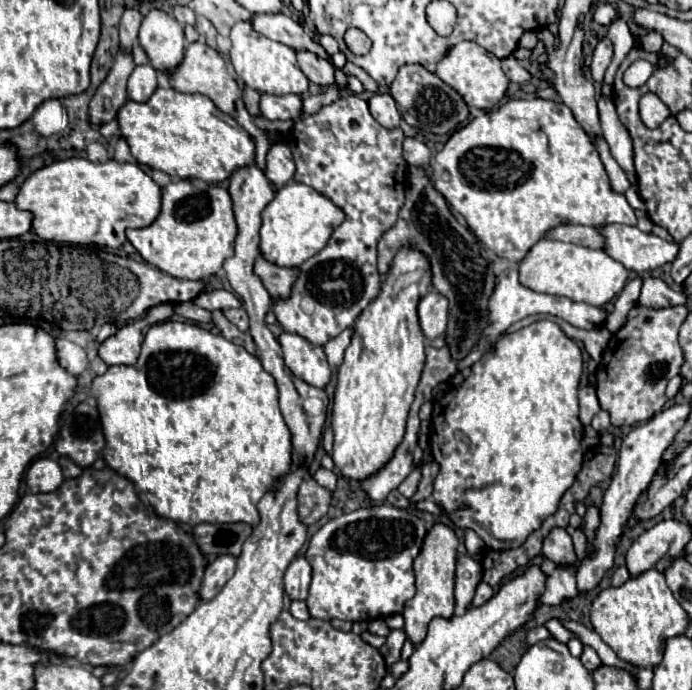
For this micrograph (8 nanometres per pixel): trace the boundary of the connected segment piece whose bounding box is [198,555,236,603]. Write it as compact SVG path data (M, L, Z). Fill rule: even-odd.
M220 555L214 563L206 567L198 591L200 603L210 601L210 597L216 597L220 593L222 585L226 585L226 581L234 575L234 567L236 567L236 559L232 555Z

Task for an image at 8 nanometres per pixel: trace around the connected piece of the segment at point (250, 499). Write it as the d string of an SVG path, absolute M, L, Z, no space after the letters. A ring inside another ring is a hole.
M164 321L156 323L148 329L140 357L136 365L120 365L120 367L108 367L108 371L94 379L92 393L98 401L100 421L106 437L104 447L104 459L106 463L116 471L122 473L122 477L130 477L134 481L134 489L144 505L154 507L154 511L160 517L172 519L176 523L188 523L188 525L200 525L200 523L246 523L250 527L258 525L258 501L270 493L276 487L276 481L284 479L290 471L292 463L292 443L290 443L290 431L286 429L286 421L282 421L282 413L278 409L278 389L274 385L274 377L264 371L262 363L250 355L244 347L224 339L222 335L212 335L204 327L196 323L182 323L182 321Z

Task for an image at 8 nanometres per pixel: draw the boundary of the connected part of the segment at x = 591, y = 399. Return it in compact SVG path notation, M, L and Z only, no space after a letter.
M580 385L578 389L578 399L580 399L580 421L584 427L590 425L592 417L600 411L596 389L590 385Z

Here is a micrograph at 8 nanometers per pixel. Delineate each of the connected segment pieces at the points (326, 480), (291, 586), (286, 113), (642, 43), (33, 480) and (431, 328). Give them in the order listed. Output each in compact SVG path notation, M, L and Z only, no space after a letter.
M320 467L314 474L314 479L323 487L334 491L338 481L338 476L334 471Z
M300 555L286 569L286 575L284 575L284 591L290 595L290 599L302 599L304 601L306 595L308 595L310 579L312 579L310 563L306 561L304 555Z
M262 95L262 117L274 119L298 119L302 115L300 95Z
M648 31L644 37L636 39L636 45L642 47L642 49L646 49L646 51L658 53L662 49L662 35L656 33L656 31Z
M48 457L36 459L26 473L26 485L32 494L52 493L54 489L58 489L58 485L62 485L62 481L64 475L60 465Z
M432 289L426 297L422 297L422 301L418 305L418 315L420 315L422 331L428 339L446 335L450 307L448 307L446 297L442 297L436 289Z

